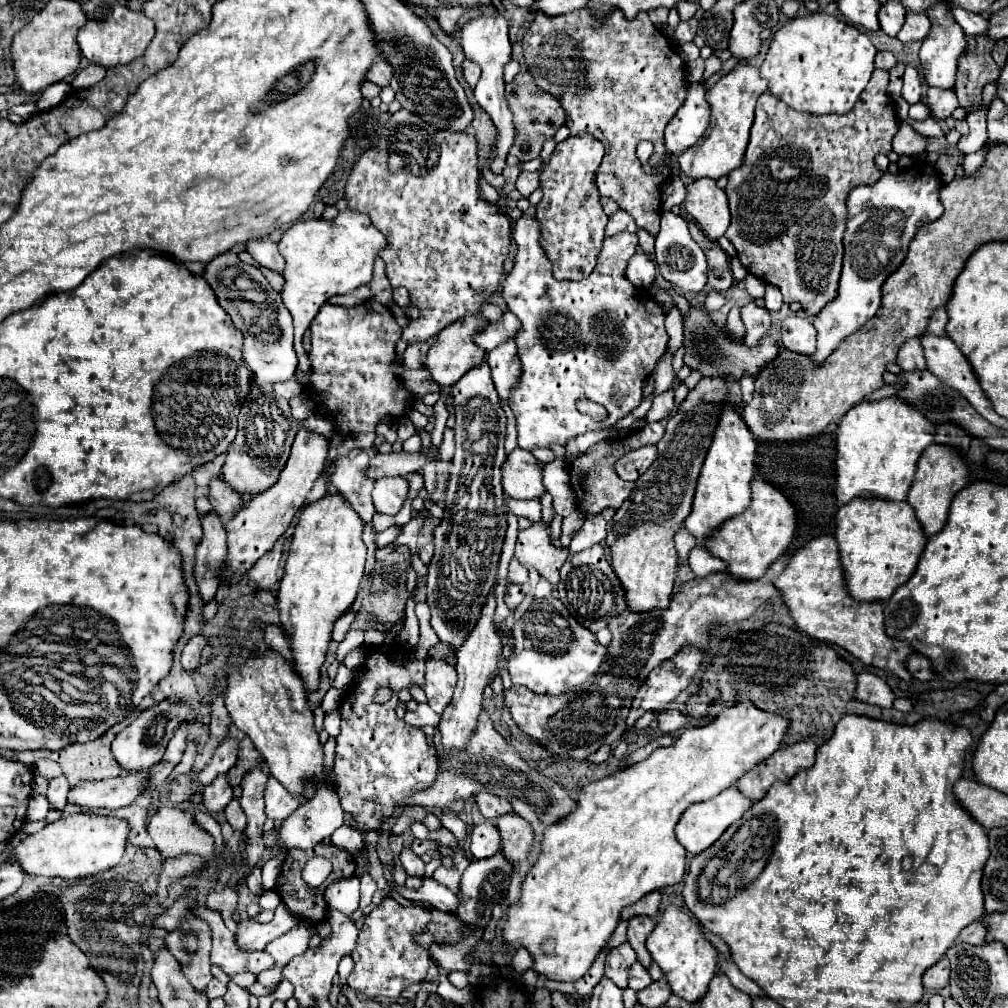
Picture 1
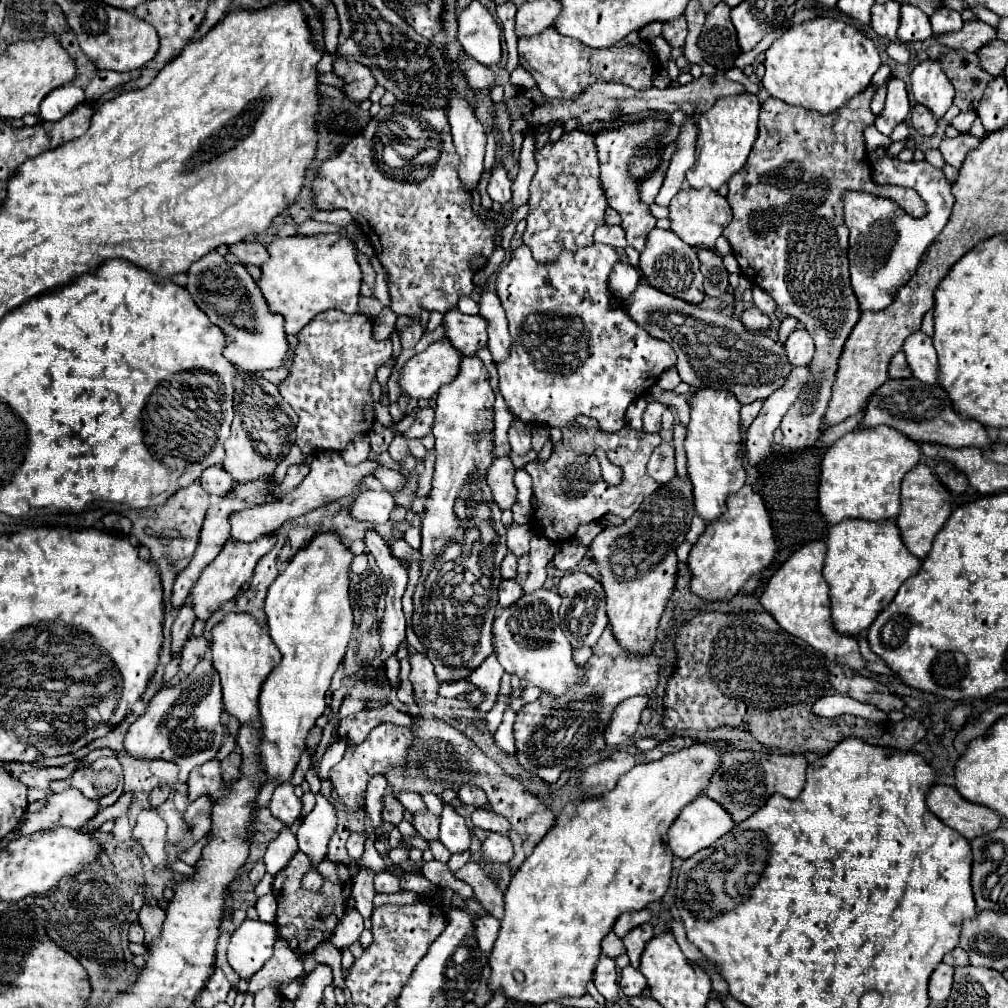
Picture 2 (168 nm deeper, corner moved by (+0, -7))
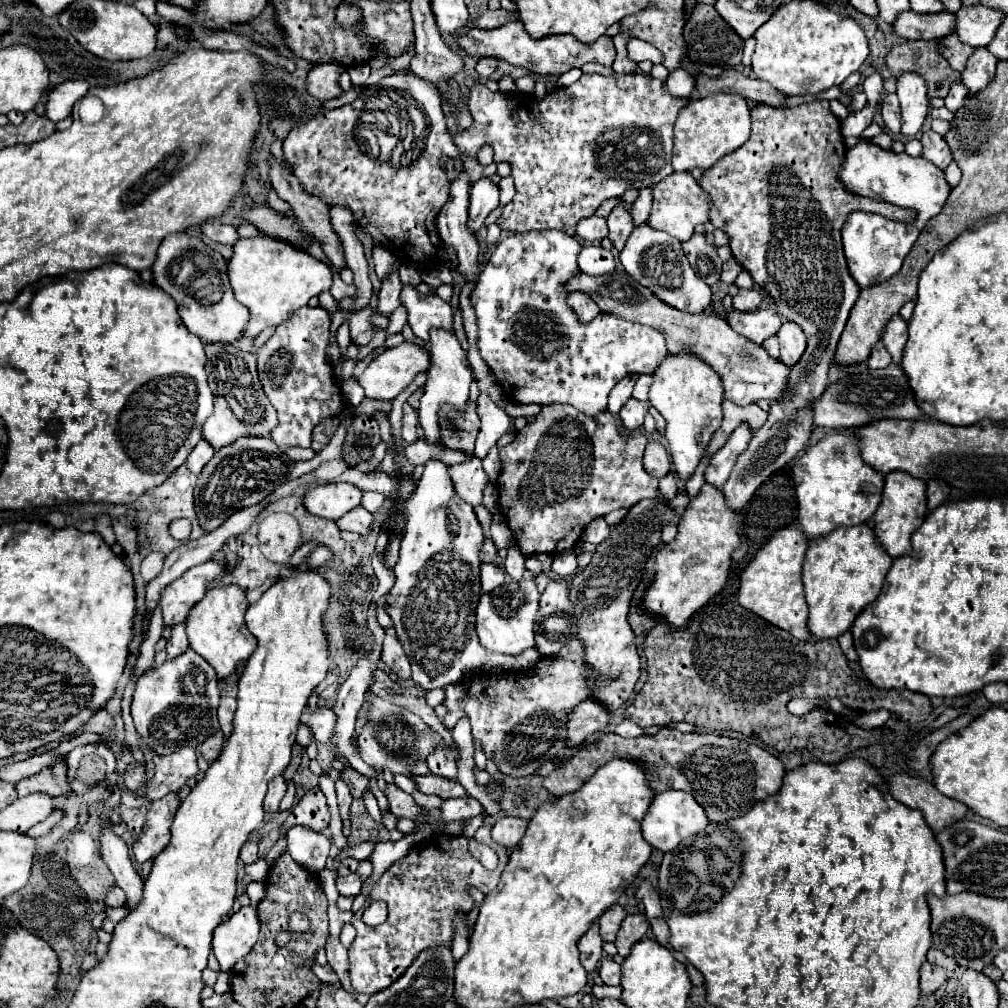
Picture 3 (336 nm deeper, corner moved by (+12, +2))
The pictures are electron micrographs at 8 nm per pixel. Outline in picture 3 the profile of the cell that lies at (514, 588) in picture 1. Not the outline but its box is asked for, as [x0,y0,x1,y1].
[481,564,505,592]

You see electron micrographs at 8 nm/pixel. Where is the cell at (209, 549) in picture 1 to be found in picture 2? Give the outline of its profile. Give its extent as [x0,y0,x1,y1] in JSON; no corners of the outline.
[171,603,197,653]

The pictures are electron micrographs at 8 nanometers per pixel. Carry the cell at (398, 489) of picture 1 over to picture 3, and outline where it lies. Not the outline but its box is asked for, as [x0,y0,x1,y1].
[303,482,361,520]

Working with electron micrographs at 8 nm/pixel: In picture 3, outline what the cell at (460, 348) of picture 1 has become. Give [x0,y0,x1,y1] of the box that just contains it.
[357,342,429,402]

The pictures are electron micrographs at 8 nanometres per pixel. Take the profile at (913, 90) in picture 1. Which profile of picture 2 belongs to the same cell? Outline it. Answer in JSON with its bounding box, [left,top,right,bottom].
[875,79,911,135]

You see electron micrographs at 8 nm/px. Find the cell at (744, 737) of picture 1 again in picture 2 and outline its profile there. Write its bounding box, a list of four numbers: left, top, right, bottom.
[489,741,733,1005]

